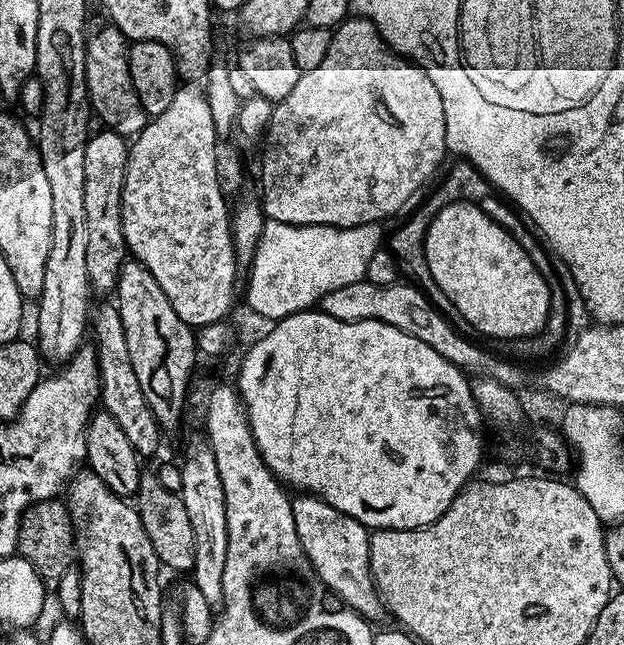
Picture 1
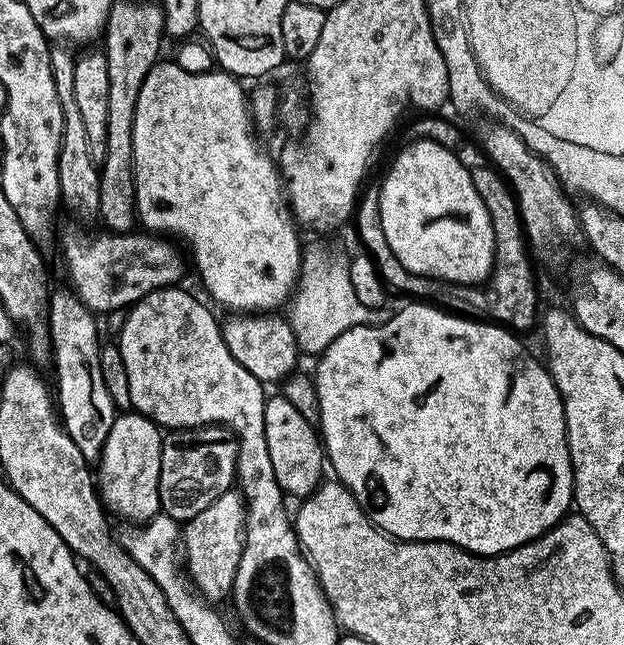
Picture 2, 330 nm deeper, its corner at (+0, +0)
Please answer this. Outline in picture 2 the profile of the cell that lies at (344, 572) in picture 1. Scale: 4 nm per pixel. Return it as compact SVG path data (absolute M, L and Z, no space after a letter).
M281 394L269 395L265 399L264 413L266 414L266 446L270 449L270 463L274 465L274 478L278 478L278 486L289 497L309 496L311 492L320 487L325 479L324 468L326 472L326 453L317 426L311 425L306 418L302 418L297 407Z

